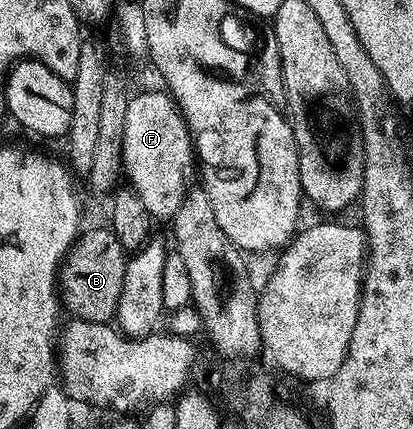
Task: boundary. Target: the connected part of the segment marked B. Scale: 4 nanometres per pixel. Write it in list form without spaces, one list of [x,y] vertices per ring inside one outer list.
[[[108,225],[97,227],[80,236],[67,257],[59,275],[59,287],[63,292],[63,303],[74,312],[76,318],[92,323],[114,322],[119,295],[123,293],[123,279],[129,264],[125,246]]]

